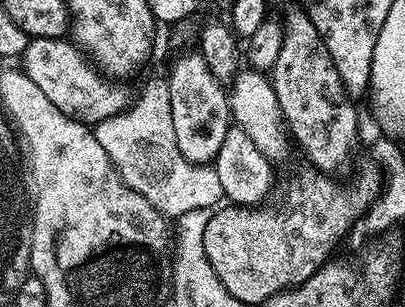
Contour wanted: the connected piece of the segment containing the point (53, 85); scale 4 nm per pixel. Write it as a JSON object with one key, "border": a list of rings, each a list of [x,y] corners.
{"border":[[[31,37],[27,47],[21,52],[19,65],[31,79],[31,83],[39,86],[39,91],[51,99],[63,115],[81,121],[84,125],[94,127],[105,119],[119,114],[131,105],[128,84],[117,79],[104,76],[100,69],[85,56],[72,40],[60,37]]]}

